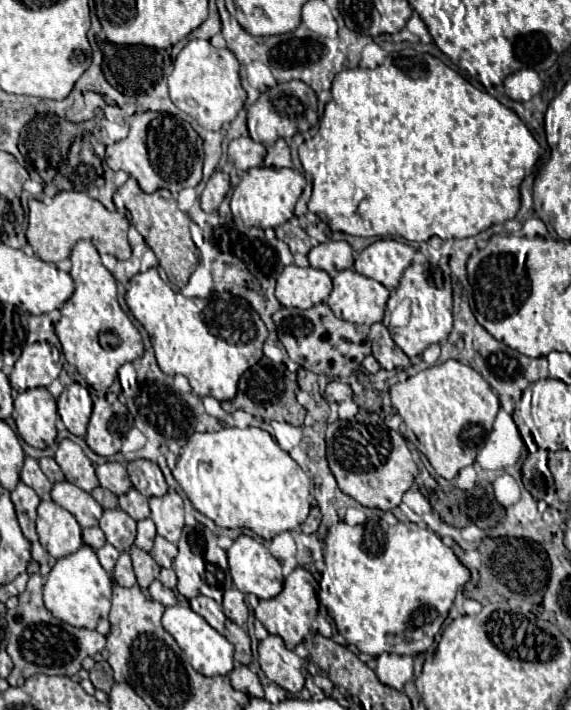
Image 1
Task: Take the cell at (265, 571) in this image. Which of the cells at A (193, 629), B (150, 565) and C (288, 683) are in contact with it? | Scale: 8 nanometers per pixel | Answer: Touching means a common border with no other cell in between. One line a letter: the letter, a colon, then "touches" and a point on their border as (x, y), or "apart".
A: apart
B: apart
C: apart

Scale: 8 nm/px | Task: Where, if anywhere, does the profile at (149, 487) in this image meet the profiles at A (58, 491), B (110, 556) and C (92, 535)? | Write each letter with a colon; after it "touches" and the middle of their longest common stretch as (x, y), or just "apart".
A: apart
B: apart
C: apart

